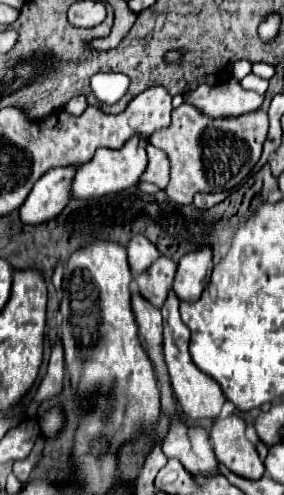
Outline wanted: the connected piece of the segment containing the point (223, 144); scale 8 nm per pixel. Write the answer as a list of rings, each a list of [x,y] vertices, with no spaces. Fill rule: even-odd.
[[[190,103],[180,105],[178,109],[172,111],[172,123],[164,129],[154,131],[150,137],[150,143],[158,149],[164,149],[170,157],[172,175],[166,187],[168,197],[180,205],[189,205],[193,202],[194,193],[216,193],[216,191],[230,191],[238,187],[246,179],[246,175],[254,169],[256,161],[260,159],[266,133],[268,133],[268,113],[262,109],[238,117],[210,117],[198,111]]]

